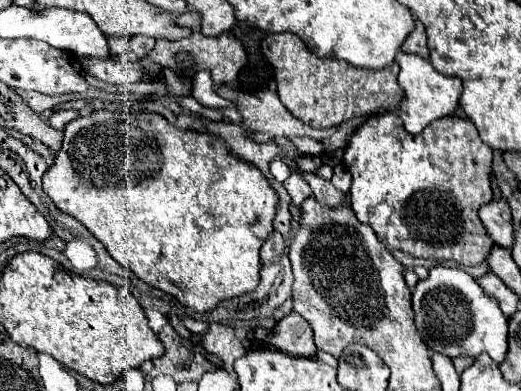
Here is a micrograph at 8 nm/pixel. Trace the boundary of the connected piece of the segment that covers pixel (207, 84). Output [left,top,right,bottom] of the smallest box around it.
[192,70,237,109]

